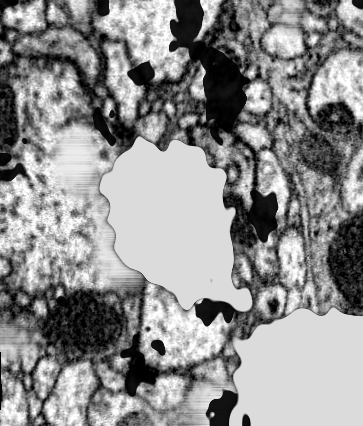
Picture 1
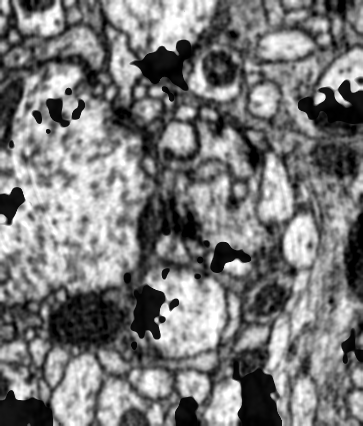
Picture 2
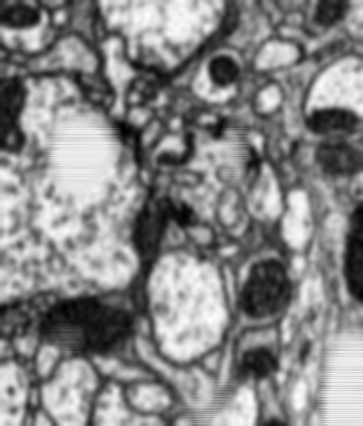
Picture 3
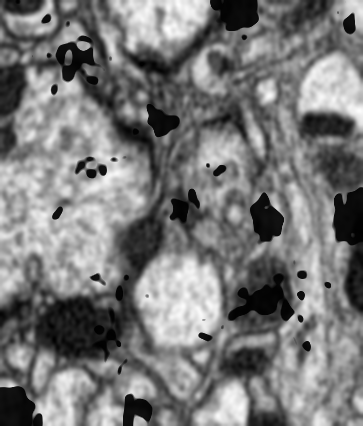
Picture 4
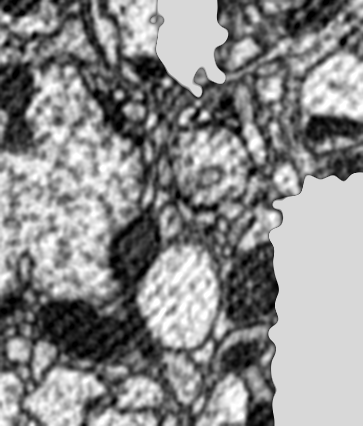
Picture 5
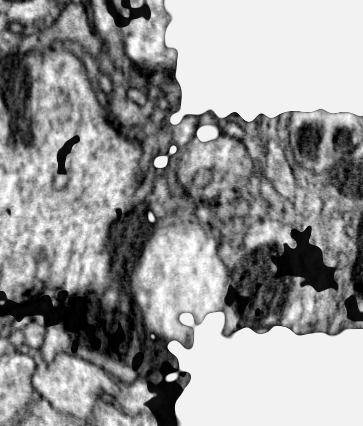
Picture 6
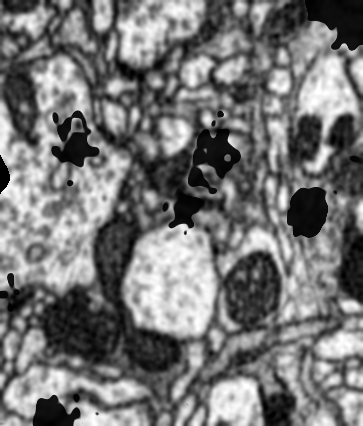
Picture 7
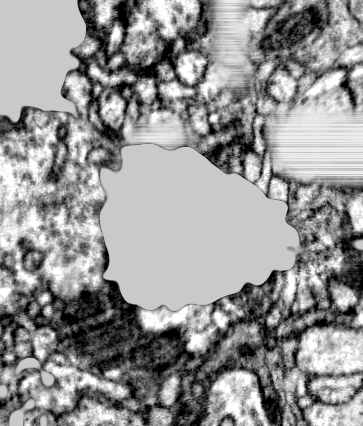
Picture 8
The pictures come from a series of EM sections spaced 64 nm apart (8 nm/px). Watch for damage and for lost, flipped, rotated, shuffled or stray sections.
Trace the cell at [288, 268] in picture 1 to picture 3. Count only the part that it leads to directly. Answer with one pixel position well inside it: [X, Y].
[296, 229]

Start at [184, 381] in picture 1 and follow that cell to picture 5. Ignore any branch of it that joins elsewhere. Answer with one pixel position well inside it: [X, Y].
[138, 392]

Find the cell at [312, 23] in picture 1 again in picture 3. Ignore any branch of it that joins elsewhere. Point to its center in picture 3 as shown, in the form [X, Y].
[300, 35]

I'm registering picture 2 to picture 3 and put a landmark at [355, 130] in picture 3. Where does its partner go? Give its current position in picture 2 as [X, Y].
[359, 134]

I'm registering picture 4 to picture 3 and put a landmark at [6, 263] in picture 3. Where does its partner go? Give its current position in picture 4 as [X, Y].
[6, 257]

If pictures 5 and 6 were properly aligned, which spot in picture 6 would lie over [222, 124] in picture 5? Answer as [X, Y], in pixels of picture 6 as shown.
[226, 131]

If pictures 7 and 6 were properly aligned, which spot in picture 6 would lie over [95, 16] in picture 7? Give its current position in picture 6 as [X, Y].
[98, 12]

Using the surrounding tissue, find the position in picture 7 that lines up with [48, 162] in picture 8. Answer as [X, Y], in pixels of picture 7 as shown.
[53, 168]

